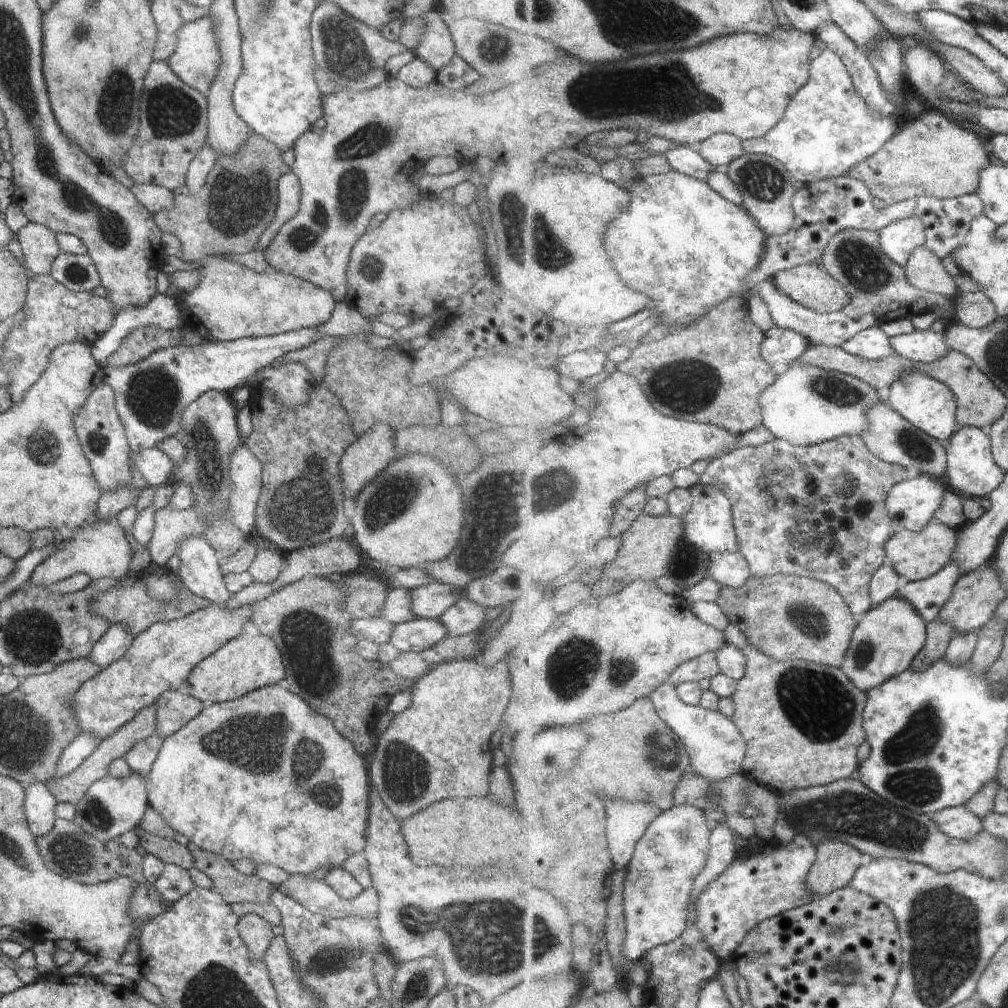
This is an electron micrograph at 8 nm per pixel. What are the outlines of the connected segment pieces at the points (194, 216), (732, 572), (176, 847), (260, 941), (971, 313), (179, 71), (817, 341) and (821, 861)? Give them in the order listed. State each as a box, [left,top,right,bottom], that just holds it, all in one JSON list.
[[153,132,291,262],[712,552,752,588],[138,833,195,870],[237,913,275,961],[954,291,1000,329],[166,12,221,98],[757,279,882,347],[809,838,873,896]]

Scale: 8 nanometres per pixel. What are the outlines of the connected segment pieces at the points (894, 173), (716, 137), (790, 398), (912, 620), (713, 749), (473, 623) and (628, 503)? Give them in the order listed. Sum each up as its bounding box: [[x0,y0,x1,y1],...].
[[846,110,995,204],[698,133,748,169],[760,363,884,446],[842,595,929,691],[652,683,748,784],[438,598,489,636],[614,483,649,536]]

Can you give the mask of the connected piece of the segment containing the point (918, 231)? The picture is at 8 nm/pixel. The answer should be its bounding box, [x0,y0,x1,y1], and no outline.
[880,217,927,267]

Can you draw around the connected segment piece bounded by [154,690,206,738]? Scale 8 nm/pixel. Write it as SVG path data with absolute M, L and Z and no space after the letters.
M166 691L155 701L157 708L157 732L164 738L180 730L187 722L196 718L206 706L189 694Z

